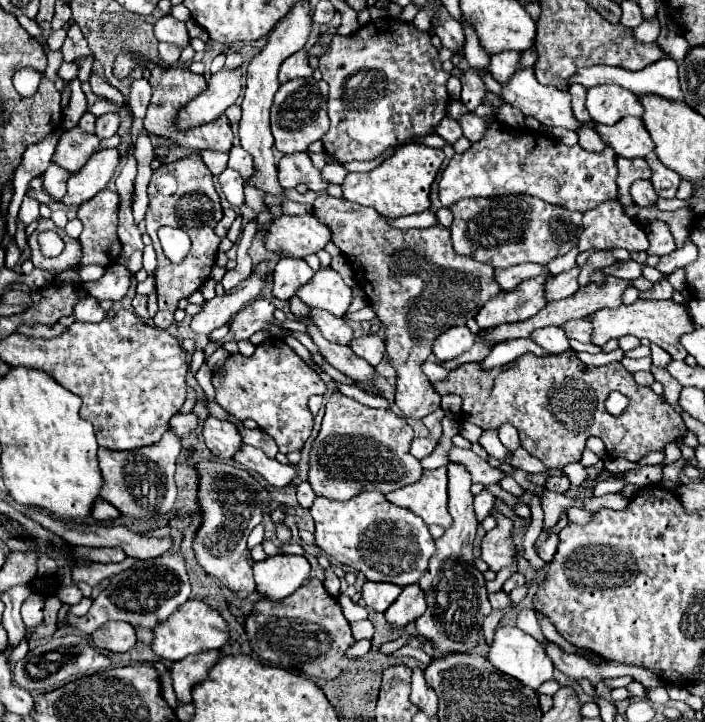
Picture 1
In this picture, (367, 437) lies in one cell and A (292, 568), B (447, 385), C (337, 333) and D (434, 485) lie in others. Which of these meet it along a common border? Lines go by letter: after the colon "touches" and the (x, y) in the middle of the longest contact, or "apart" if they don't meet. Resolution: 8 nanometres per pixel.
A: apart
B: apart
C: apart
D: touches (406, 485)

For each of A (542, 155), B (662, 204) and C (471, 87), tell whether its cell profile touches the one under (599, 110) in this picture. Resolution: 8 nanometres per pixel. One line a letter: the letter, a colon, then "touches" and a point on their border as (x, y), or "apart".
A: apart
B: apart
C: apart

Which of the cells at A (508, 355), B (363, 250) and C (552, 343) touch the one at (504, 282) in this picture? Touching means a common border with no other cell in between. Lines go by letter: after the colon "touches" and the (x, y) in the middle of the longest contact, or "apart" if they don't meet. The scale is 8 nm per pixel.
A: apart
B: touches (496, 281)
C: apart

